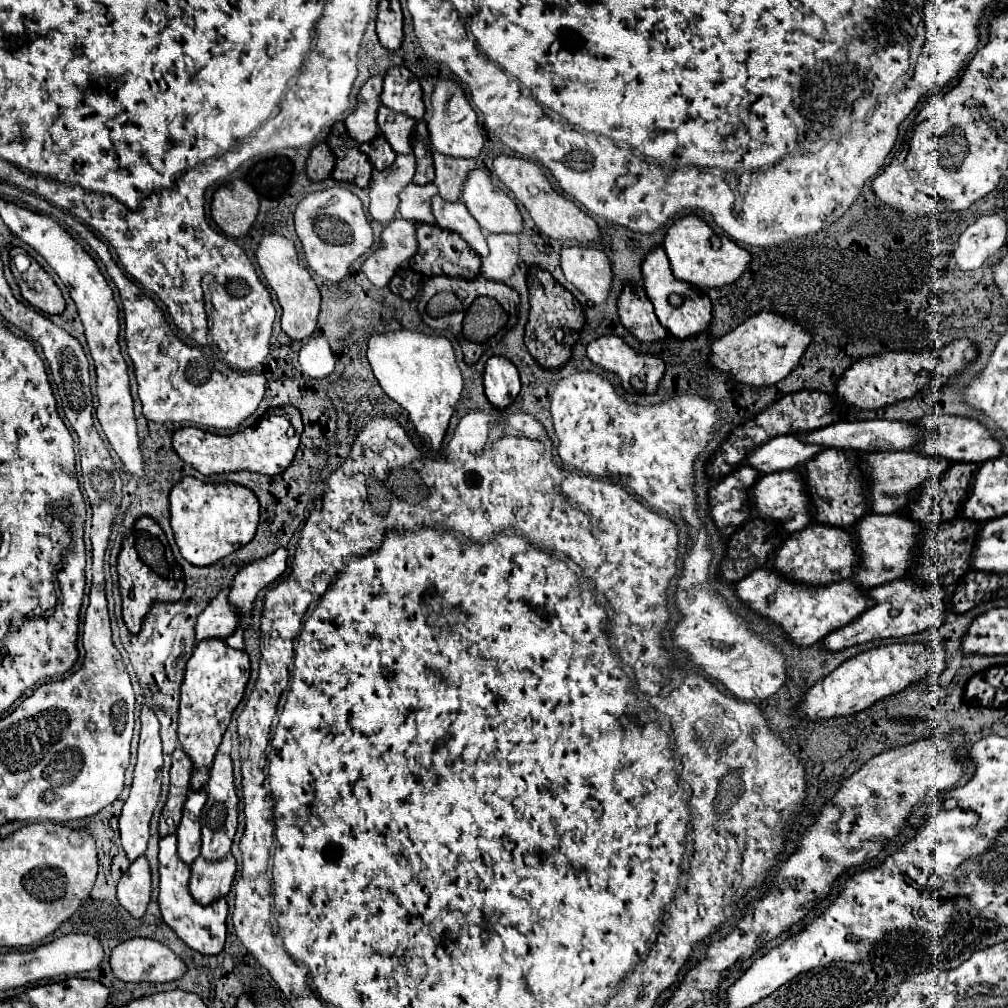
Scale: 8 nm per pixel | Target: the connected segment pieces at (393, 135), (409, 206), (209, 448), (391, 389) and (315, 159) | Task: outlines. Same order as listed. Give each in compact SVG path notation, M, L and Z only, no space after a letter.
M379 107L379 115L377 115L377 123L379 129L383 133L383 137L389 141L389 145L393 147L395 153L411 153L411 133L417 125L415 119L395 113L387 107Z
M429 183L425 187L419 185L409 185L399 193L401 205L399 211L403 215L403 219L413 221L413 223L427 223L427 225L435 225L435 217L431 213L431 199L437 195L437 187L435 183Z
M287 405L269 409L257 425L237 431L233 435L215 435L197 427L177 429L173 435L173 449L185 463L193 465L203 475L227 471L255 471L263 475L279 475L293 463L301 433L301 413L297 407Z
M395 331L387 335L373 335L369 339L367 359L381 385L381 389L399 403L413 421L421 441L439 451L449 419L463 391L461 371L455 363L455 351L447 337L427 337L415 331Z
M321 143L313 147L309 159L307 159L307 175L311 181L325 181L331 177L337 157L333 155L331 147L327 143Z

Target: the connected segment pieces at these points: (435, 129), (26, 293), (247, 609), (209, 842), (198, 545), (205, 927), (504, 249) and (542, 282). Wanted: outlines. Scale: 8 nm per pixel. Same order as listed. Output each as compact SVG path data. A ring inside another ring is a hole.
M449 79L439 81L435 85L431 103L433 103L433 115L427 121L427 129L429 129L429 135L431 135L433 149L447 155L447 157L475 159L481 153L485 139L479 131L477 115L475 115L475 111L471 109L471 105L467 103L467 99L463 95L463 89L455 81L449 81Z
M31 259L31 265L25 273L19 273L15 267L11 269L21 289L21 295L29 305L37 307L47 315L57 315L65 309L65 299L61 295L61 289L55 285L55 281L45 273L45 269L35 259Z
M277 549L277 553L271 553L269 557L265 557L261 561L245 565L245 569L241 569L241 573L237 573L237 577L233 579L229 601L241 613L241 625L237 627L237 631L231 637L225 639L227 645L231 645L235 649L243 649L243 645L245 645L243 629L249 625L251 609L257 599L257 593L261 589L265 589L269 583L273 583L279 575L283 575L285 569L287 569L287 551Z
M217 753L213 767L209 771L209 781L207 781L207 803L201 811L201 857L205 859L221 859L231 851L233 835L237 831L237 789L235 789L235 775L233 775L233 761L229 755Z
M183 477L169 495L171 527L181 555L199 567L215 563L247 545L259 523L257 495L237 483L205 483L197 477Z
M169 835L159 841L159 907L165 923L179 935L179 939L189 945L193 951L199 951L203 955L217 955L223 951L225 945L225 917L227 917L227 901L225 897L221 901L213 901L211 905L197 903L189 893L189 877L191 867L183 863L177 855L177 837Z
M487 235L489 257L481 259L481 275L493 281L507 281L519 263L517 235Z
M529 269L529 295L531 295L531 313L525 327L525 345L531 357L543 369L559 369L571 359L571 351L579 339L579 333L585 325L585 315L579 303L565 303L565 287L561 287L547 271ZM557 331L563 331L563 339L557 341Z

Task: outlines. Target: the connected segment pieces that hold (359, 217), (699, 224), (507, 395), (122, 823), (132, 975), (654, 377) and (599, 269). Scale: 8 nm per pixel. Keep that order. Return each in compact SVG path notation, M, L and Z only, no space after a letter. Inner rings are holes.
M343 187L309 193L295 209L295 229L309 267L331 283L339 283L349 273L351 263L373 245L373 229L365 217L361 199Z
M695 215L683 217L675 221L673 227L669 227L663 249L671 261L673 275L679 281L695 285L699 289L719 289L735 283L751 263L751 255L745 249L741 249L727 237L717 237L711 227Z
M491 357L485 367L485 395L497 409L511 405L521 389L515 365L505 357Z
M143 705L141 709L141 737L139 737L139 751L137 751L137 765L135 765L135 777L131 785L129 799L123 805L121 817L119 817L119 833L123 849L129 857L129 861L135 861L139 855L147 849L149 839L149 821L153 815L153 809L159 799L161 791L161 767L163 767L163 755L161 755L161 737L159 737L159 721L155 713Z
M133 937L117 945L111 953L111 969L115 977L121 981L149 981L149 983L175 981L187 973L187 965L179 955L175 955L169 947L161 945L159 941L145 937Z
M605 335L605 337L599 337L595 341L591 341L587 345L587 357L597 363L599 367L607 369L609 373L617 375L619 381L621 381L621 387L629 393L637 393L637 389L641 387L643 393L647 395L653 395L657 393L659 389L659 383L663 379L663 373L665 373L665 365L659 357L655 355L643 355L643 353L637 353L633 351L621 337L615 337L615 335Z
M563 247L561 269L569 283L573 283L593 305L605 303L611 293L613 271L607 255L591 247Z

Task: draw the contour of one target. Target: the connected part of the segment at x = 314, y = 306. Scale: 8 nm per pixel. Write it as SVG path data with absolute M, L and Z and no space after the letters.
M265 235L261 239L255 255L257 255L257 263L259 263L261 271L265 273L273 291L277 293L279 305L283 309L281 329L295 341L309 339L313 335L313 331L317 329L321 293L319 293L319 287L313 281L313 277L309 275L309 271L299 265L299 257L297 257L293 241L281 237L281 235Z

